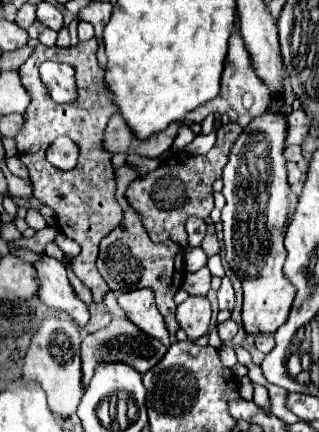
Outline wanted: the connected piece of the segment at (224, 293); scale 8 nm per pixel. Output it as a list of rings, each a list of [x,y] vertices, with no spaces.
[[[228,276],[222,278],[222,286],[218,290],[218,306],[220,310],[232,310],[236,304],[236,298],[234,298],[234,288],[228,280]]]

